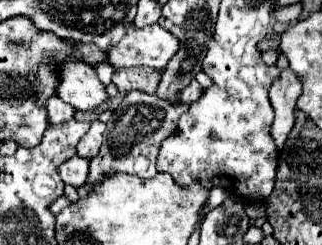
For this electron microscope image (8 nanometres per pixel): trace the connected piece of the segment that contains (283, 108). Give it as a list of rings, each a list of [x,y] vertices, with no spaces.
[[[283,69],[279,77],[271,83],[269,99],[275,109],[275,121],[271,125],[271,137],[275,139],[277,147],[281,149],[287,141],[287,135],[295,123],[295,101],[301,95],[301,81],[293,69]]]

